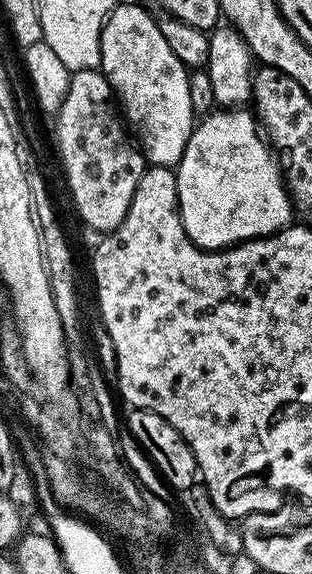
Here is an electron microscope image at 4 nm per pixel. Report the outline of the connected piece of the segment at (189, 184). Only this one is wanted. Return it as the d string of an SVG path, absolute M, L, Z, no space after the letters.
M235 107L202 115L196 121L183 156L175 167L177 208L181 211L183 230L198 248L232 248L245 240L274 236L294 223L295 209L293 201L289 199L289 190L285 187L282 165L275 159L256 115L252 111L245 111L244 107Z

